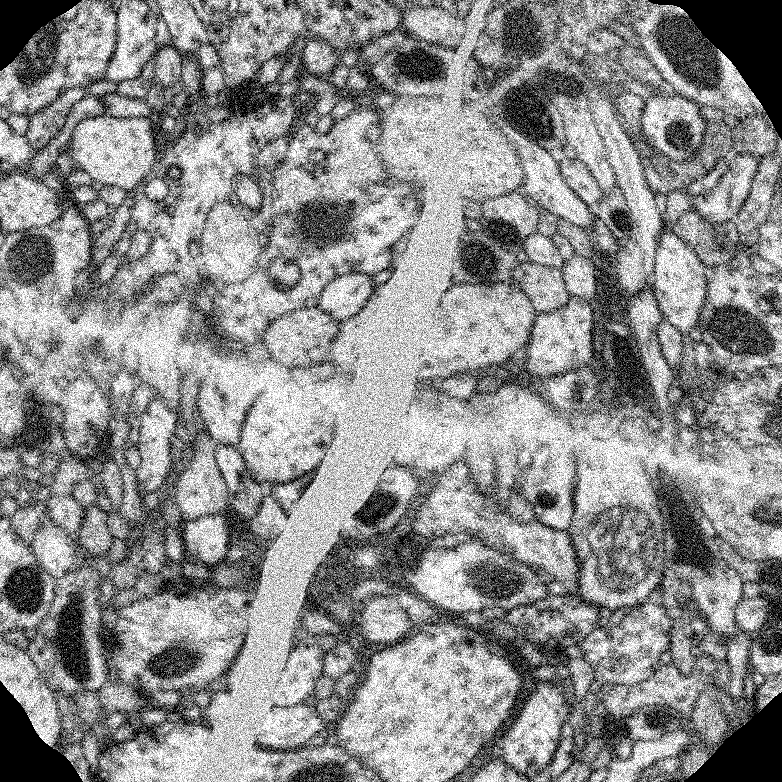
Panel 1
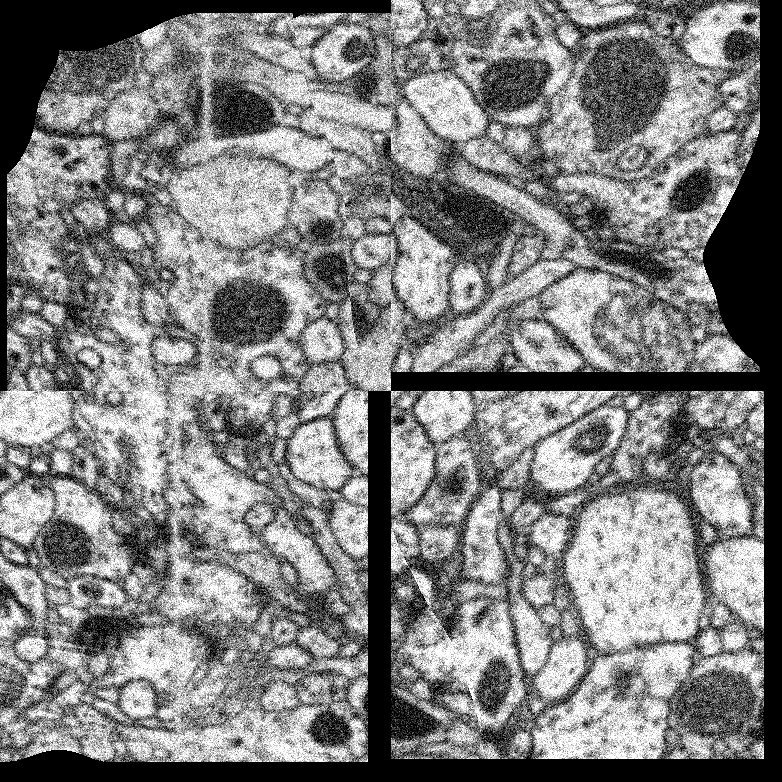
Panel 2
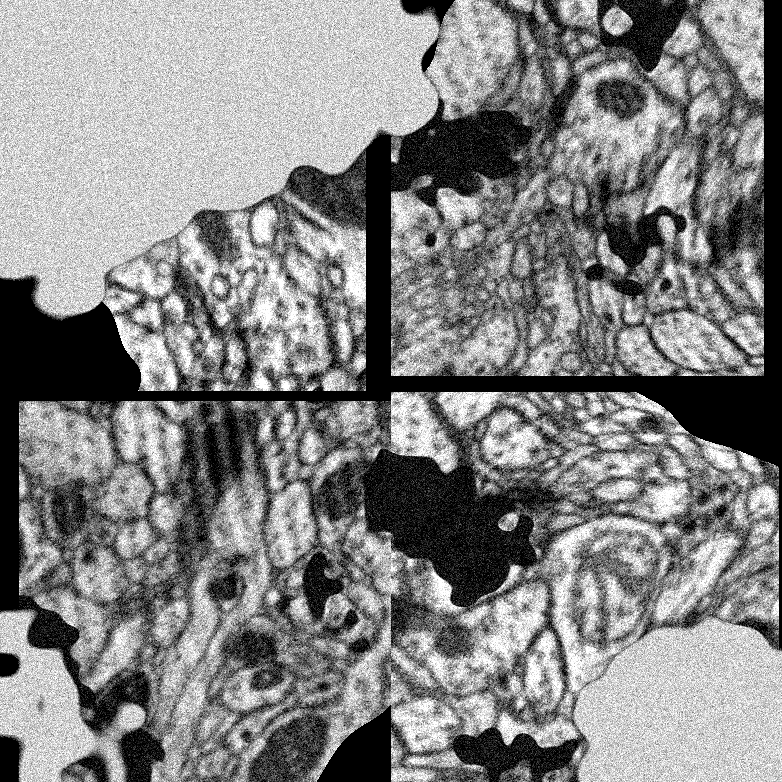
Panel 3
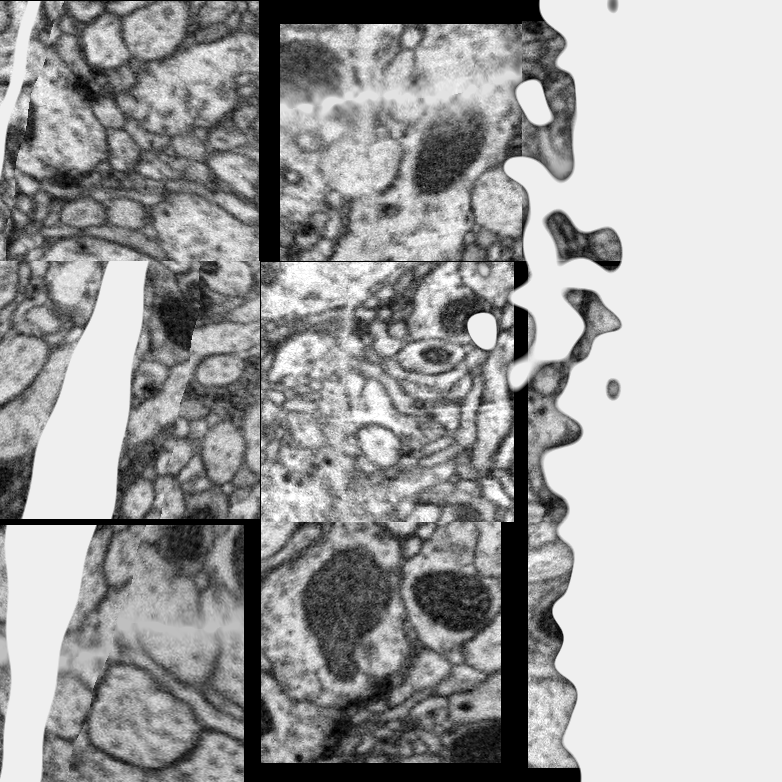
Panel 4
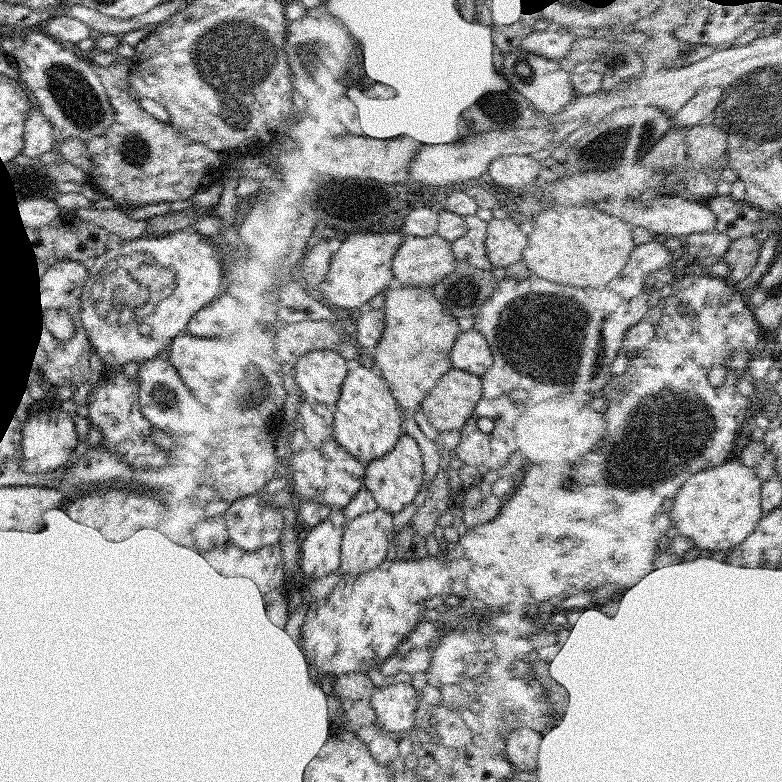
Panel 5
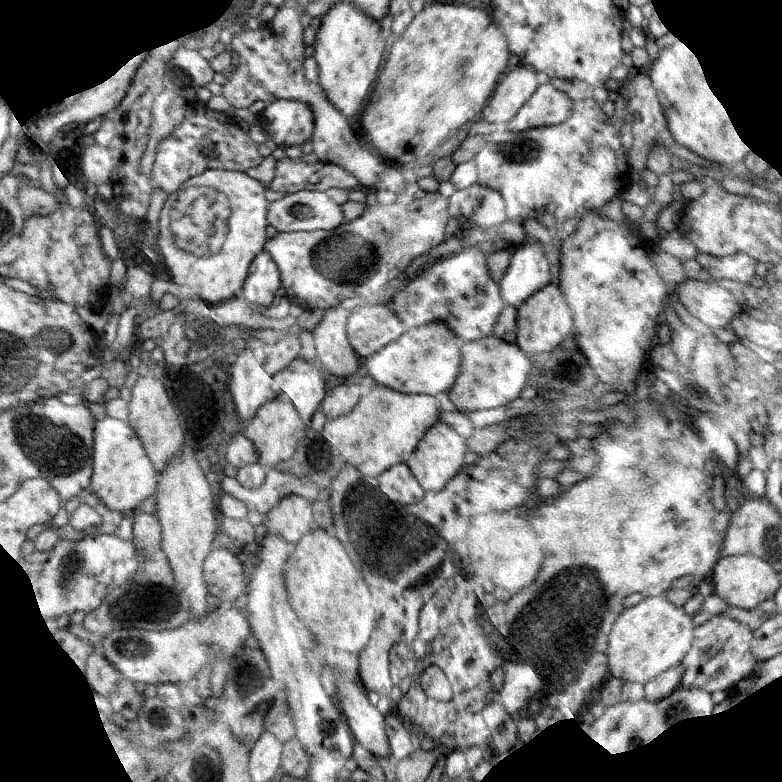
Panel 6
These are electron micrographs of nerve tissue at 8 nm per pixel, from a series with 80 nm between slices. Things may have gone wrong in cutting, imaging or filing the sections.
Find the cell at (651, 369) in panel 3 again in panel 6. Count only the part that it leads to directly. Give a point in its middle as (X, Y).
(492, 372)

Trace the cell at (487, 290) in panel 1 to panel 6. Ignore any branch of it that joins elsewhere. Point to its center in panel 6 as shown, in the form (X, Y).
(387, 426)

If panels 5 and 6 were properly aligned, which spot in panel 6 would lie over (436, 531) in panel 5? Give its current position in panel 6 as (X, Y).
(569, 405)

